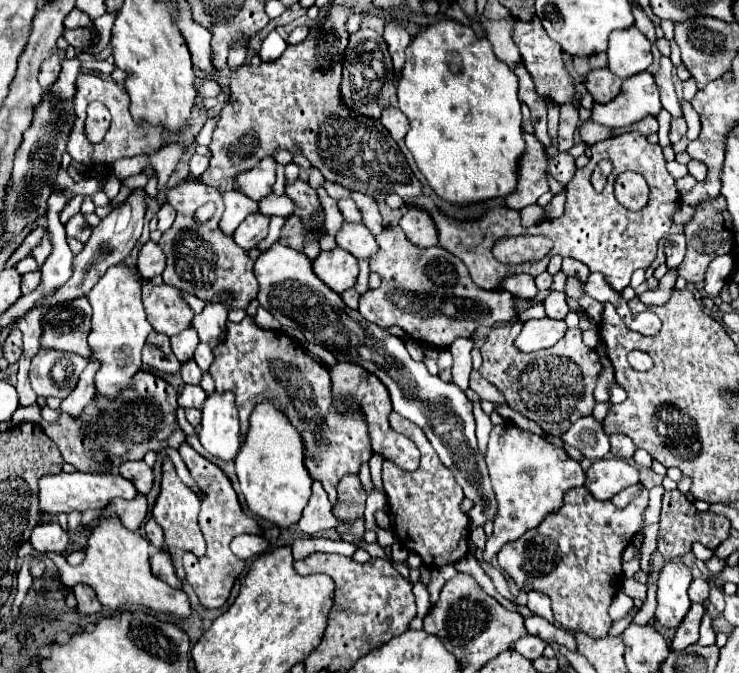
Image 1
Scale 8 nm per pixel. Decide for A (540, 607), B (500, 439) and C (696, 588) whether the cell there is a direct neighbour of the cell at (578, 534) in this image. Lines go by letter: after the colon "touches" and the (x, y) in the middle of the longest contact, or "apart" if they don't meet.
A: touches (549, 598)
B: touches (541, 521)
C: apart

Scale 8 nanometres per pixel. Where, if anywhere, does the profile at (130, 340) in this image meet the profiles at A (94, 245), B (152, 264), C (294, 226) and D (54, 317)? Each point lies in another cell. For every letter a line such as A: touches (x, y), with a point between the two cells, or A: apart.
A: touches (101, 277)
B: touches (139, 273)
C: apart
D: touches (91, 325)

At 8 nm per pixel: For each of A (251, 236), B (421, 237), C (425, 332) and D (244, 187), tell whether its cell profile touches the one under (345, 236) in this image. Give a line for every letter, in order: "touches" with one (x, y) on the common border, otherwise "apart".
A: apart
B: apart
C: touches (375, 249)
D: apart

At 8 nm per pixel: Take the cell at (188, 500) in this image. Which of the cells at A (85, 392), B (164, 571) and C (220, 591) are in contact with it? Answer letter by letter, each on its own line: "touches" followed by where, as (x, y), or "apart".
A: apart
B: touches (173, 565)
C: touches (192, 552)

